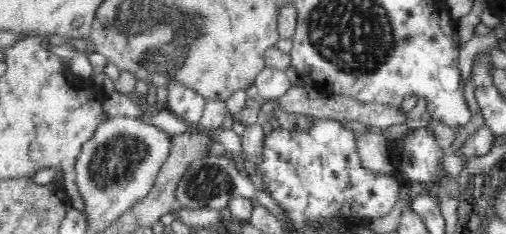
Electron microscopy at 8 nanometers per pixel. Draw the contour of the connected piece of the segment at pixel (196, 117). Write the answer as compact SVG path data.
M168 79L164 86L169 92L164 107L188 123L198 124L207 101L204 95L198 94L185 83L177 82L176 79Z

